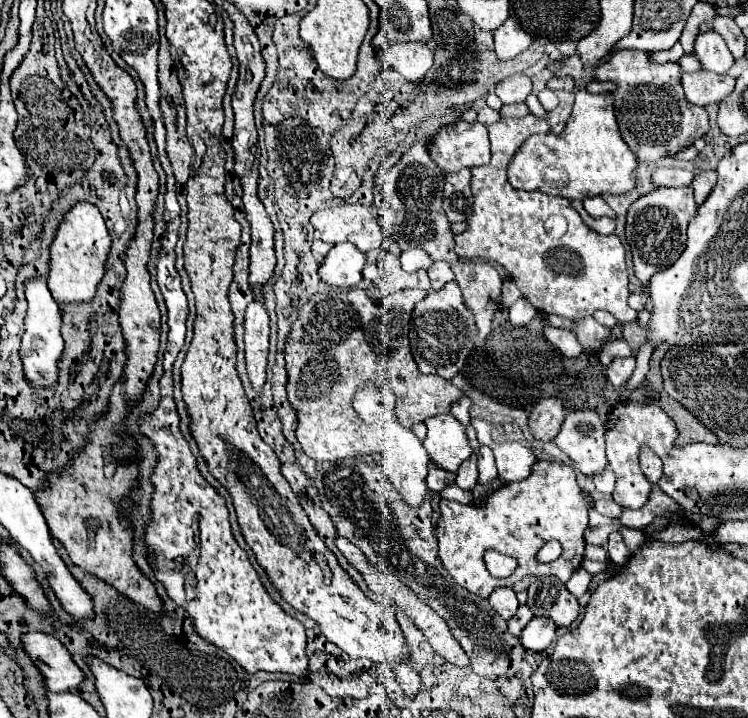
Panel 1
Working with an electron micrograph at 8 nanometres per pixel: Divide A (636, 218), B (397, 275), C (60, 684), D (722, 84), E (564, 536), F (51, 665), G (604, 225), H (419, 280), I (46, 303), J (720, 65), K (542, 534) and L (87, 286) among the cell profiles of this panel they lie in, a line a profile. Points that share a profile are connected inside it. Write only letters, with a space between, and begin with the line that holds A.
A
B H
C F
D
E K
G
I
J
L

